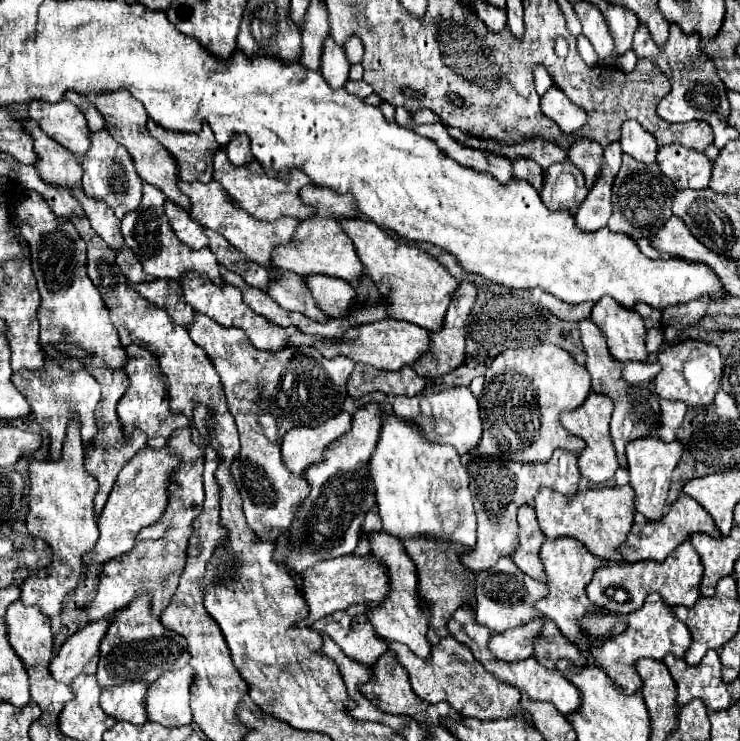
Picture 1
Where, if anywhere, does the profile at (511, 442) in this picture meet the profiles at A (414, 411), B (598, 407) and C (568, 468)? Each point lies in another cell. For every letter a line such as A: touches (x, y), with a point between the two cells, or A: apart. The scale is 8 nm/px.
A: touches (481, 426)
B: touches (570, 431)
C: touches (524, 461)

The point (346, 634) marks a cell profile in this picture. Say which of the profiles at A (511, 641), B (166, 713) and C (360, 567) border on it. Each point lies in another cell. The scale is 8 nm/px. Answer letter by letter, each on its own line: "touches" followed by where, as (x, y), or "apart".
A: apart
B: apart
C: touches (339, 610)

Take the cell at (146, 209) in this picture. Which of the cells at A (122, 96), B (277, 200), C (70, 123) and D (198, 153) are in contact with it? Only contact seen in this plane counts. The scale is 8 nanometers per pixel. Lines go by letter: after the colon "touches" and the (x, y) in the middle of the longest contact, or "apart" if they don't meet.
A: touches (157, 188)
B: apart
C: apart
D: apart

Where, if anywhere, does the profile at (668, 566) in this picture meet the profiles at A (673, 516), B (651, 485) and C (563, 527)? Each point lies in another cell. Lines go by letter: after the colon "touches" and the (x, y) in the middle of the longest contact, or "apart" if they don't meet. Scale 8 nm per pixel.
A: touches (667, 556)
B: apart
C: touches (616, 562)

